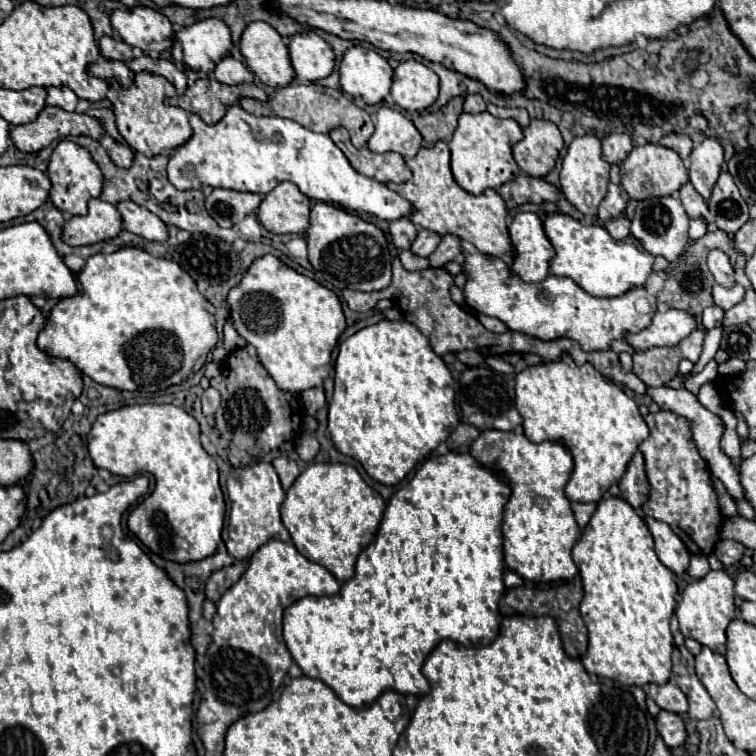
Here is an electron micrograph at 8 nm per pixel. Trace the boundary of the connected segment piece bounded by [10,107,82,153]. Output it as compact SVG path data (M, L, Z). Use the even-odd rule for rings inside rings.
M44 107L36 121L14 127L10 131L10 137L18 151L36 153L36 151L48 147L58 137L80 135L76 131L82 131L82 117L78 113L76 113L76 121L74 121L74 113L66 113L58 107Z

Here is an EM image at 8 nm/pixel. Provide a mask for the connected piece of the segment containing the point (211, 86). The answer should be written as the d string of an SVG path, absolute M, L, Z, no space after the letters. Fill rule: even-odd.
M204 77L204 79L198 79L196 83L192 83L184 91L184 101L182 101L182 95L172 97L172 105L184 107L188 113L200 115L200 119L206 125L214 125L224 117L226 109L242 97L254 97L258 101L268 99L266 93L260 87L256 87L254 83L242 83L242 85L230 87L230 85L218 83L216 79Z

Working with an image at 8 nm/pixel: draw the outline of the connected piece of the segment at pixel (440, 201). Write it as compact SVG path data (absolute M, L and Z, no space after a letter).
M438 141L434 147L422 147L414 159L406 159L406 165L412 171L412 179L400 185L388 183L388 187L414 205L414 213L410 217L414 225L426 227L438 235L456 235L462 241L472 243L480 253L494 257L514 257L504 199L494 189L486 189L478 197L466 193L452 177L450 149L444 141Z

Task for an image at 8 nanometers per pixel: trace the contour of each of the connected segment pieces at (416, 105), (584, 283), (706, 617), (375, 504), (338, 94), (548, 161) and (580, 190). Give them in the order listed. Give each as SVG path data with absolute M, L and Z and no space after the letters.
M404 61L394 69L390 95L406 111L426 109L438 99L438 75L420 61Z
M562 213L548 215L544 219L544 231L556 251L556 257L550 261L550 271L554 275L574 279L594 297L618 297L634 287L644 287L652 273L654 255L644 251L632 235L626 239L614 239L602 225L582 225Z
M724 569L710 571L706 577L690 583L684 589L682 601L678 603L678 607L674 611L684 637L692 637L700 645L710 647L714 653L720 653L720 655L726 655L726 627L734 619L734 613L736 613L734 581L728 577L728 573Z
M312 463L286 491L282 521L298 551L302 551L306 559L322 563L322 567L344 583L354 575L358 555L374 541L384 509L384 499L366 485L356 467L346 463Z
M312 83L310 85L286 85L286 87L276 89L274 99L268 103L268 107L272 115L292 119L300 123L302 127L312 129L316 133L330 133L336 127L346 127L352 137L354 147L364 147L366 141L374 133L374 123L370 115L364 109L356 107L350 99L346 99L340 89L326 89L326 87L320 89L318 85L312 85Z
M532 119L524 129L524 139L518 141L512 151L520 169L534 177L546 177L564 147L562 135L552 121Z
M582 135L574 137L574 141L568 145L568 153L562 161L560 169L560 189L566 195L566 199L586 217L590 217L594 223L596 219L596 209L600 201L606 197L606 187L608 187L608 171L610 165L602 159L602 145L596 135Z

